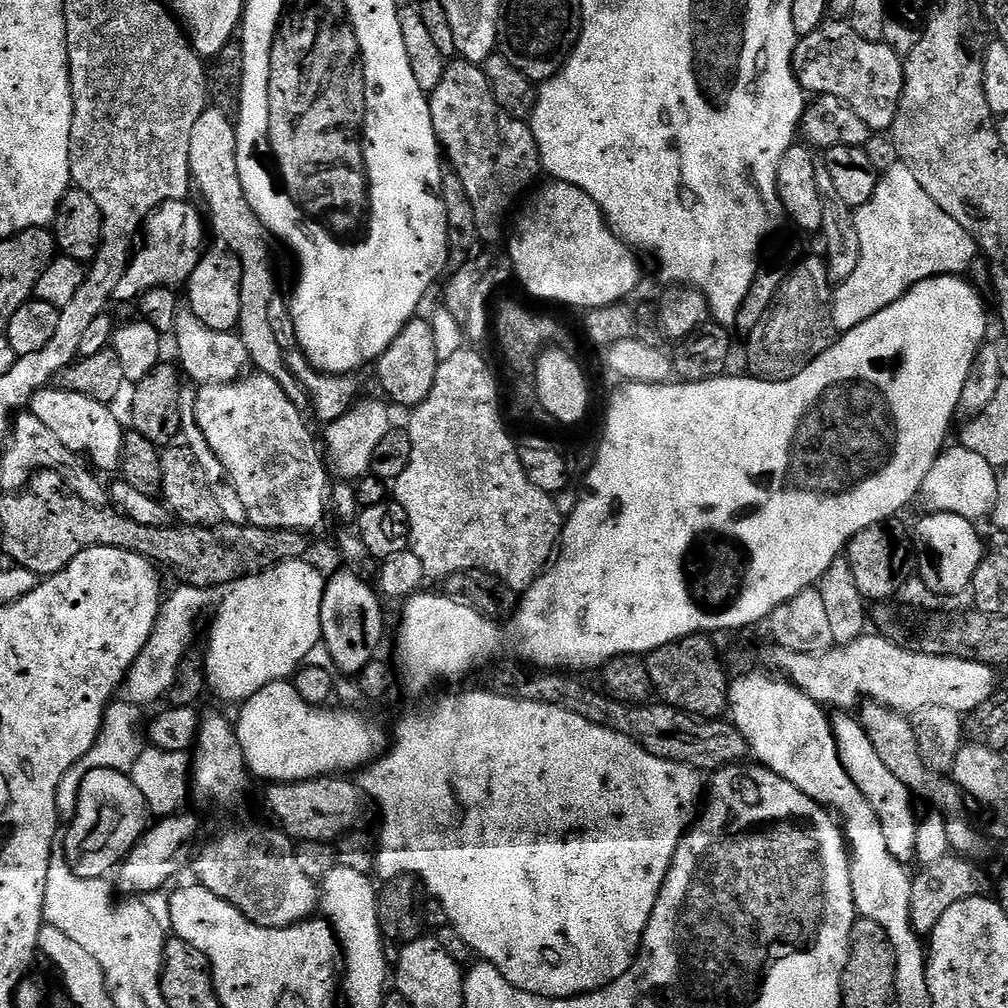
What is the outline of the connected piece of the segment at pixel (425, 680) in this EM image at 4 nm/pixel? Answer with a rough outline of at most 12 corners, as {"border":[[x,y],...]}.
{"border":[[449,596],[403,601],[396,664],[412,692],[504,648]]}

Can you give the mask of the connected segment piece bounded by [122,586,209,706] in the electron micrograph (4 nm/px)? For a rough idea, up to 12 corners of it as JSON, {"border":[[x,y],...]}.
{"border":[[203,588],[163,601],[122,696],[146,706],[168,695],[186,659]]}

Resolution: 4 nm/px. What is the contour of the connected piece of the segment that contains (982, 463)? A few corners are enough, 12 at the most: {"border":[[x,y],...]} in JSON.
{"border":[[963,446],[941,452],[918,496],[976,522],[996,503],[996,471]]}

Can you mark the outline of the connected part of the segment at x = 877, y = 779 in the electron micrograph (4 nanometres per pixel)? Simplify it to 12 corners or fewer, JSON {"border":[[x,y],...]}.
{"border":[[831,717],[842,766],[890,842],[915,837],[913,793],[859,719]]}

